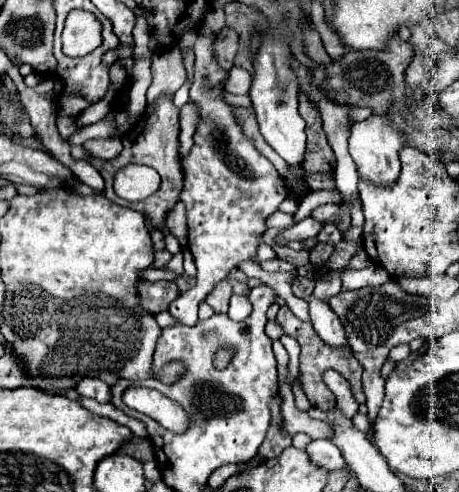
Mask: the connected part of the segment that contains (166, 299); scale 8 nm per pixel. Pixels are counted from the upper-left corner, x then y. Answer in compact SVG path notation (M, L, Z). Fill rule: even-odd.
M140 280L138 282L138 300L142 308L150 314L156 314L160 310L166 310L168 304L178 296L178 288L174 282L168 280L158 280L158 282L148 282Z

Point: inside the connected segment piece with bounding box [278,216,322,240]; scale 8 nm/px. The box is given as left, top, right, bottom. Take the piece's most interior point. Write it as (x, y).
(309, 227)

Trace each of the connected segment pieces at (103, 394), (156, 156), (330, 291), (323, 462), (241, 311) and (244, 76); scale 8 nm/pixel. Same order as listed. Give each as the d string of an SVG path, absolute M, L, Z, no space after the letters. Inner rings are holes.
M82 378L74 390L98 402L110 402L110 386L106 386L100 378Z
M172 96L158 98L156 104L148 106L146 112L138 118L138 122L122 136L122 144L124 144L122 154L118 158L114 158L114 160L104 162L104 166L100 170L100 174L104 178L104 184L106 184L104 196L118 202L120 206L130 206L134 210L142 210L150 218L150 222L152 222L152 226L156 230L160 230L164 226L168 212L180 202L180 192L182 192L184 176L182 176L182 168L180 168L180 162L178 162L178 134L180 134L178 114L180 114L180 110L172 104ZM126 164L144 164L144 166L154 168L162 178L158 192L148 196L144 202L128 202L128 200L118 198L114 188L112 188L112 182L114 182L114 174Z
M331 271L316 280L314 295L322 301L341 291L341 279L338 271Z
M312 440L306 448L310 460L316 464L316 466L322 466L326 470L346 470L348 464L344 462L340 450L330 442L330 440Z
M234 294L234 296L230 298L230 310L228 310L230 318L242 320L242 318L246 318L246 316L250 314L250 310L252 310L252 306L250 306L250 302L248 302L246 296Z
M232 68L228 72L228 80L226 80L226 90L232 92L232 94L248 94L250 90L250 82L252 82L252 76L248 70L244 68Z

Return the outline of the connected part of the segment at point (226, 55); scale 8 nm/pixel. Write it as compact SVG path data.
M222 28L222 34L218 34L216 42L214 42L214 52L218 56L218 64L228 72L234 64L234 56L238 52L238 44L240 44L240 36L236 34L236 30L232 28Z

